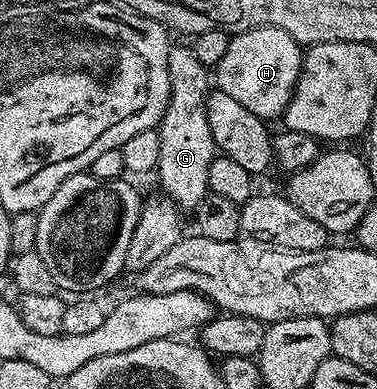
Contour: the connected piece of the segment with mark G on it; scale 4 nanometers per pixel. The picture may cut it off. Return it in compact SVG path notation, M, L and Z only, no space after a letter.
M171 45L168 56L170 99L156 129L160 136L160 160L156 179L162 185L161 193L173 200L179 210L193 212L208 192L208 164L216 157L212 132L208 128L206 96L212 82L206 79L207 67L196 60L189 45Z

